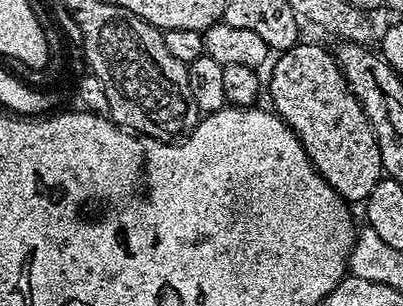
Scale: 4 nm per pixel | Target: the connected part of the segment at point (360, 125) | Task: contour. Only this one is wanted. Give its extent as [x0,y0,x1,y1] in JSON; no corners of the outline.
[267,42,383,202]

